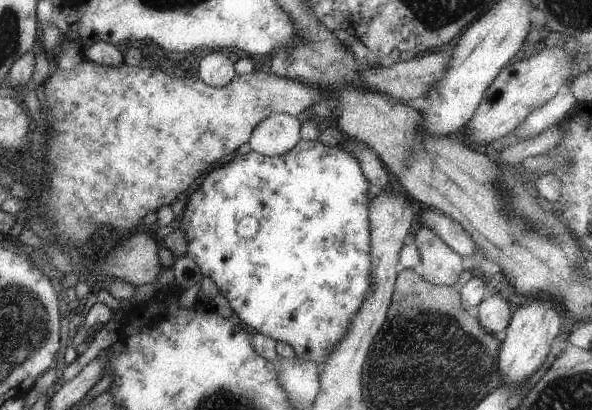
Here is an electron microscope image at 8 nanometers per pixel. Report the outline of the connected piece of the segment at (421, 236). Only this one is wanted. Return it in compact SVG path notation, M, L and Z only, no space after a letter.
M423 224L413 232L413 242L420 258L415 271L423 280L434 285L453 285L465 269L462 256Z

